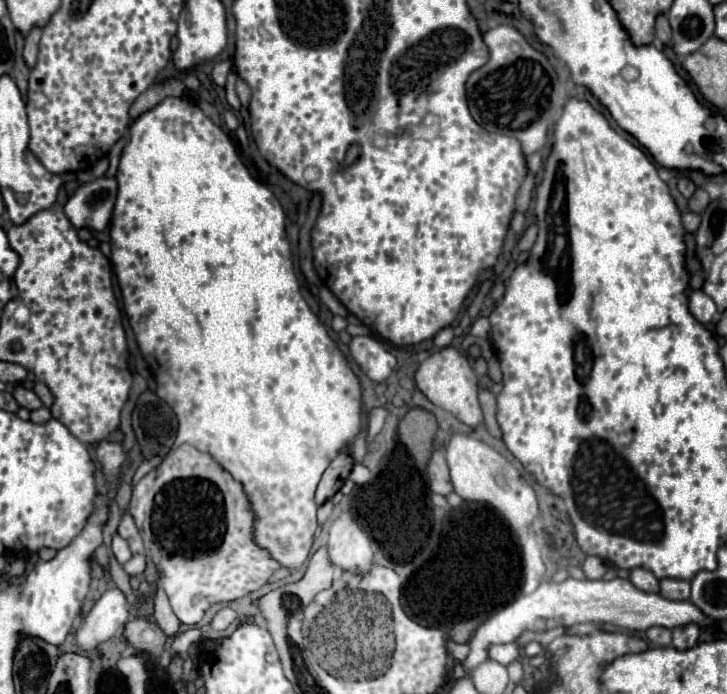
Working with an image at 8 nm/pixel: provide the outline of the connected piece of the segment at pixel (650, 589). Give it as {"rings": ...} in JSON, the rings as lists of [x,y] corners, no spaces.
{"rings":[[[640,567],[630,571],[630,581],[632,581],[634,587],[638,587],[638,589],[642,589],[646,593],[658,593],[658,589],[660,589],[658,579],[650,571],[640,569]]]}

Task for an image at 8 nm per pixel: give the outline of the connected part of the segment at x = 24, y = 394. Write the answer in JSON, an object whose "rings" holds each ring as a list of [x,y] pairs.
{"rings":[[[16,387],[14,389],[14,397],[16,401],[20,403],[20,407],[26,407],[28,411],[34,411],[34,409],[40,409],[42,407],[42,401],[36,397],[34,391],[30,389],[24,389],[24,387]]]}

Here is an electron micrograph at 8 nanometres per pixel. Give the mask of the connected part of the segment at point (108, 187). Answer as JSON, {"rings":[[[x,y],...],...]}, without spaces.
{"rings":[[[100,177],[96,181],[80,185],[64,207],[66,217],[72,221],[76,229],[106,229],[112,217],[116,191],[118,183],[112,177]]]}

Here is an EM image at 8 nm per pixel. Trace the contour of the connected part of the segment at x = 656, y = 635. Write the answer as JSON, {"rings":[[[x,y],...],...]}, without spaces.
{"rings":[[[650,627],[646,629],[644,637],[654,643],[656,647],[670,647],[672,645],[672,631],[666,627]]]}

